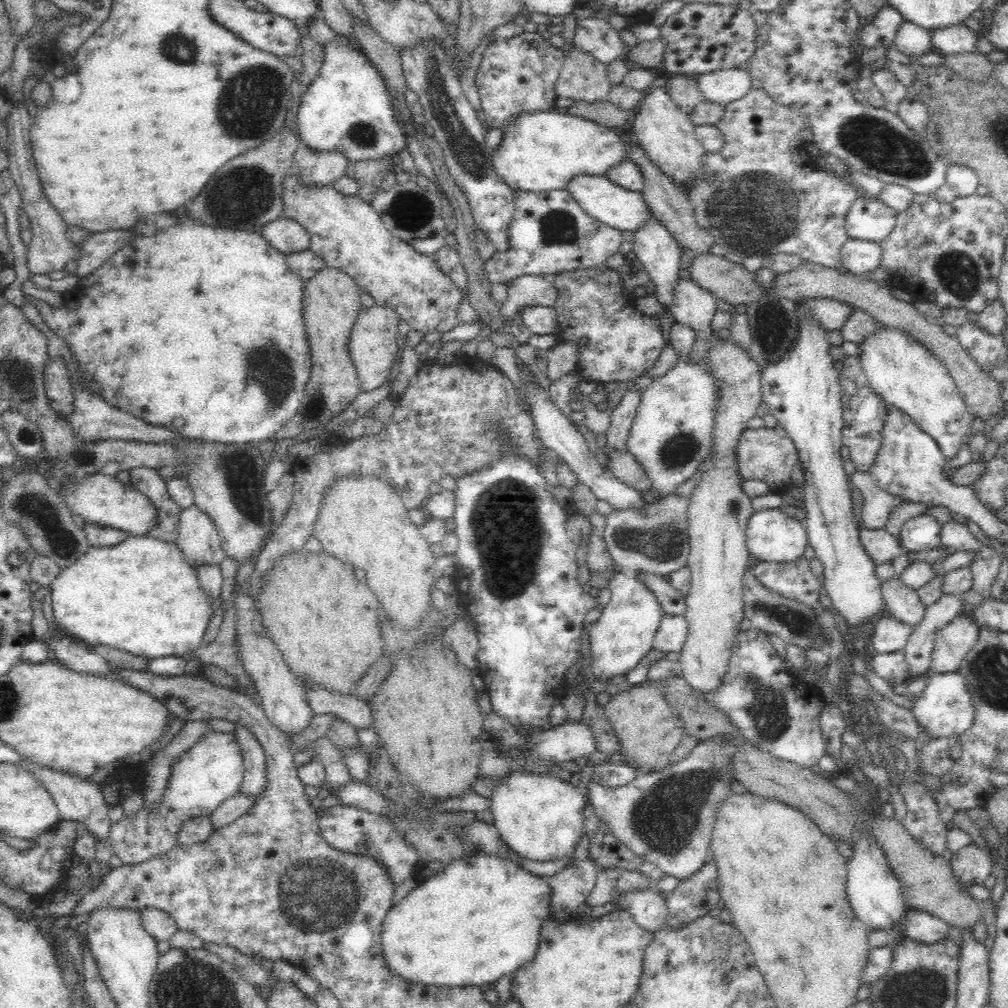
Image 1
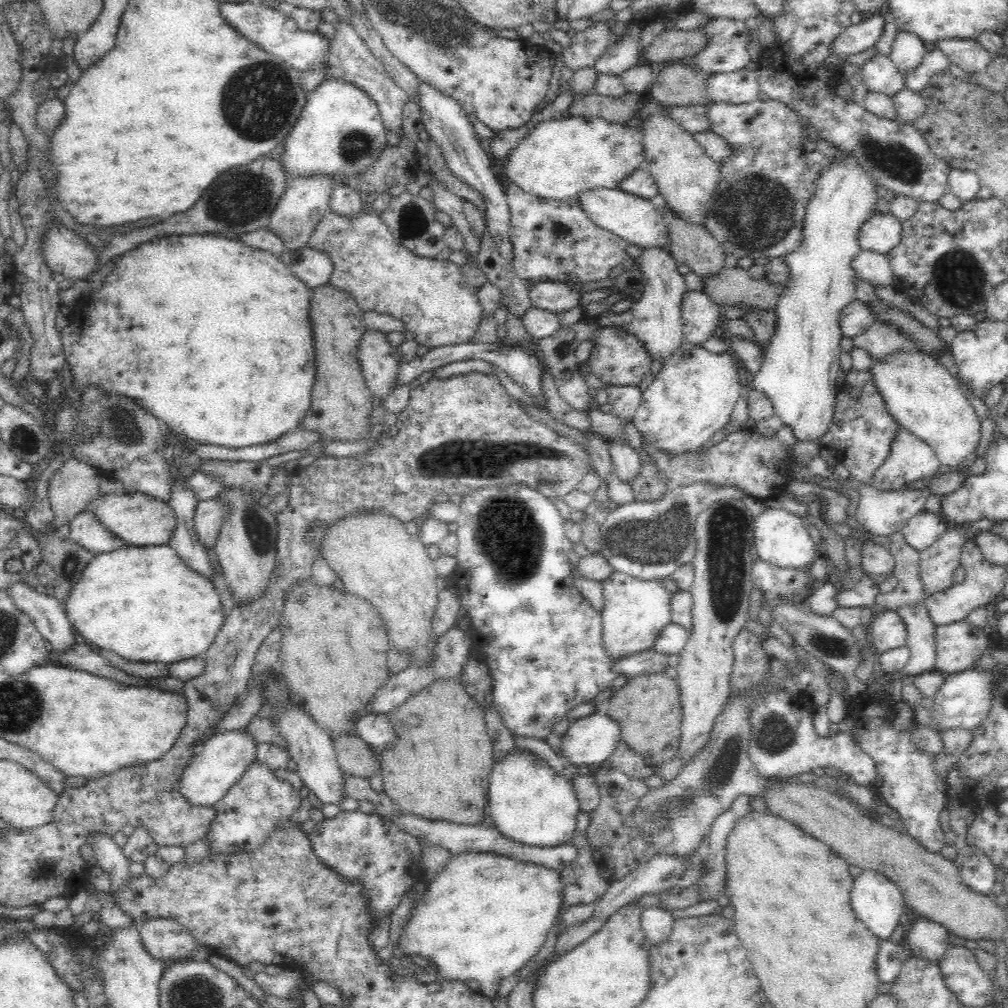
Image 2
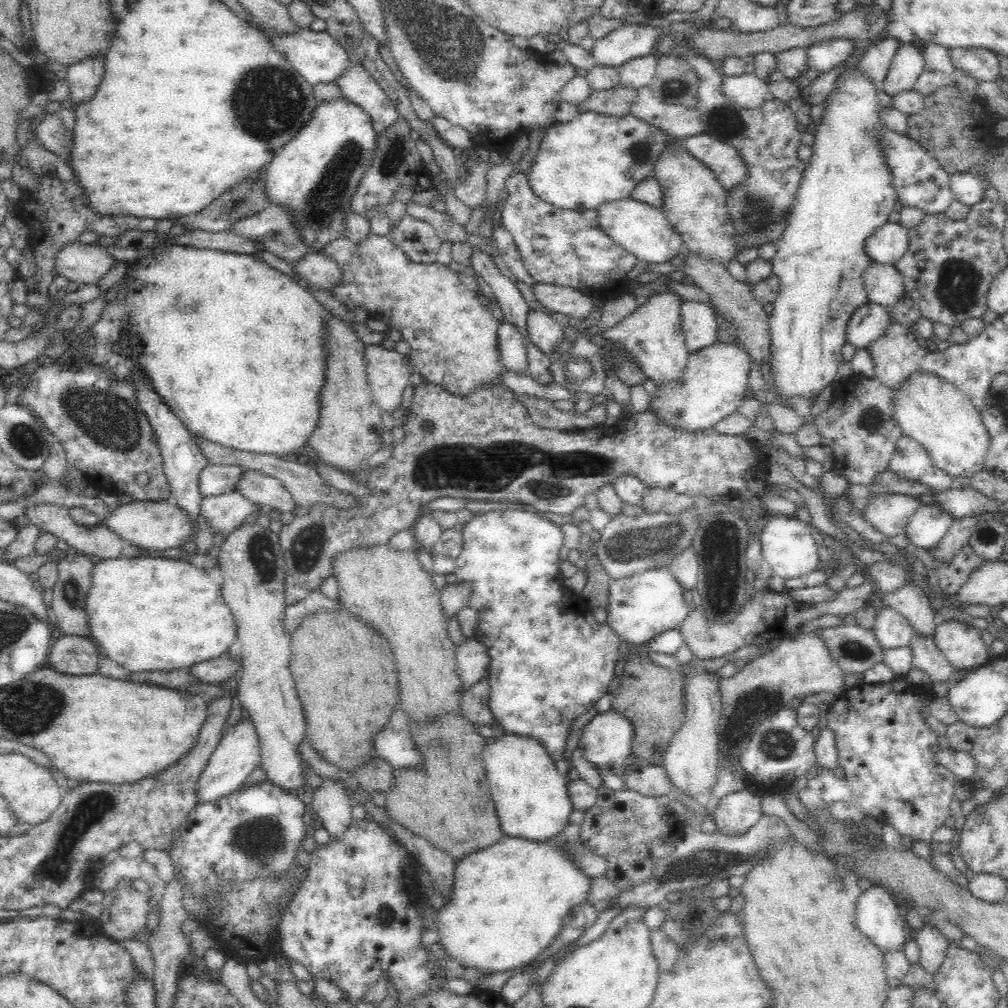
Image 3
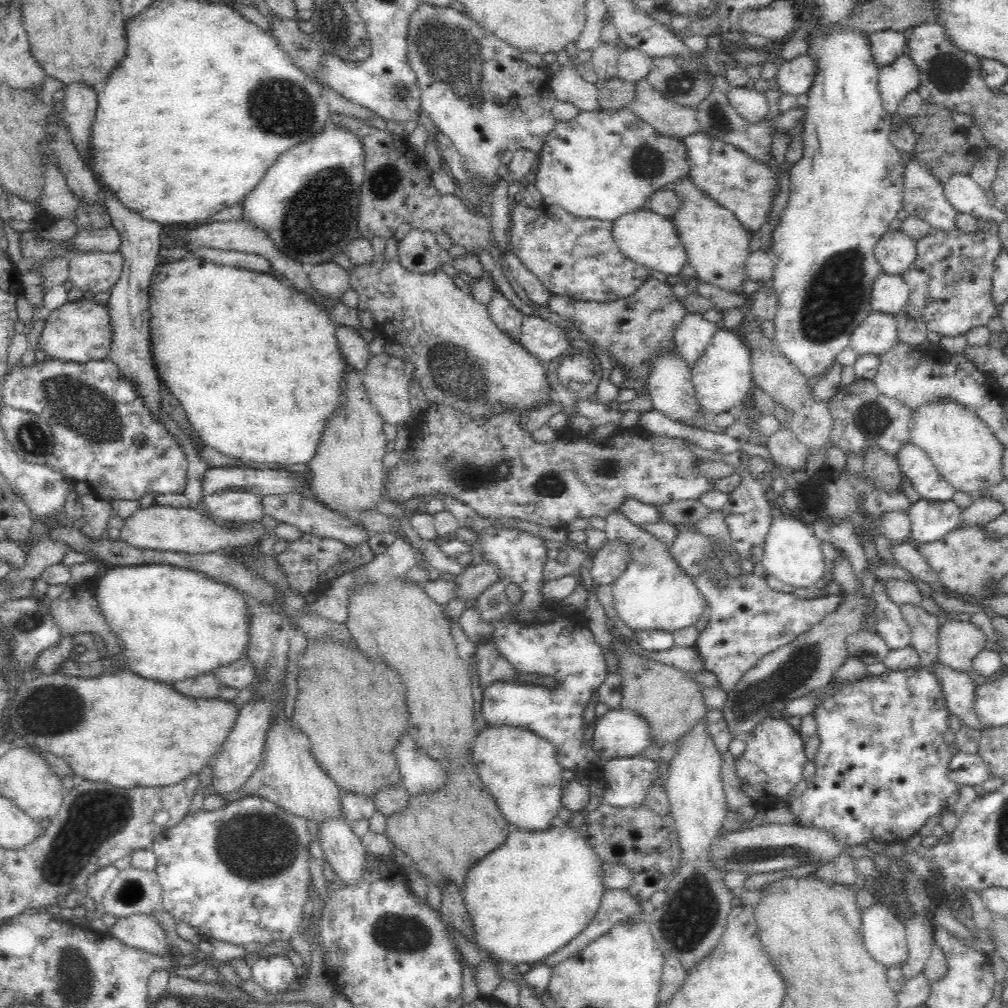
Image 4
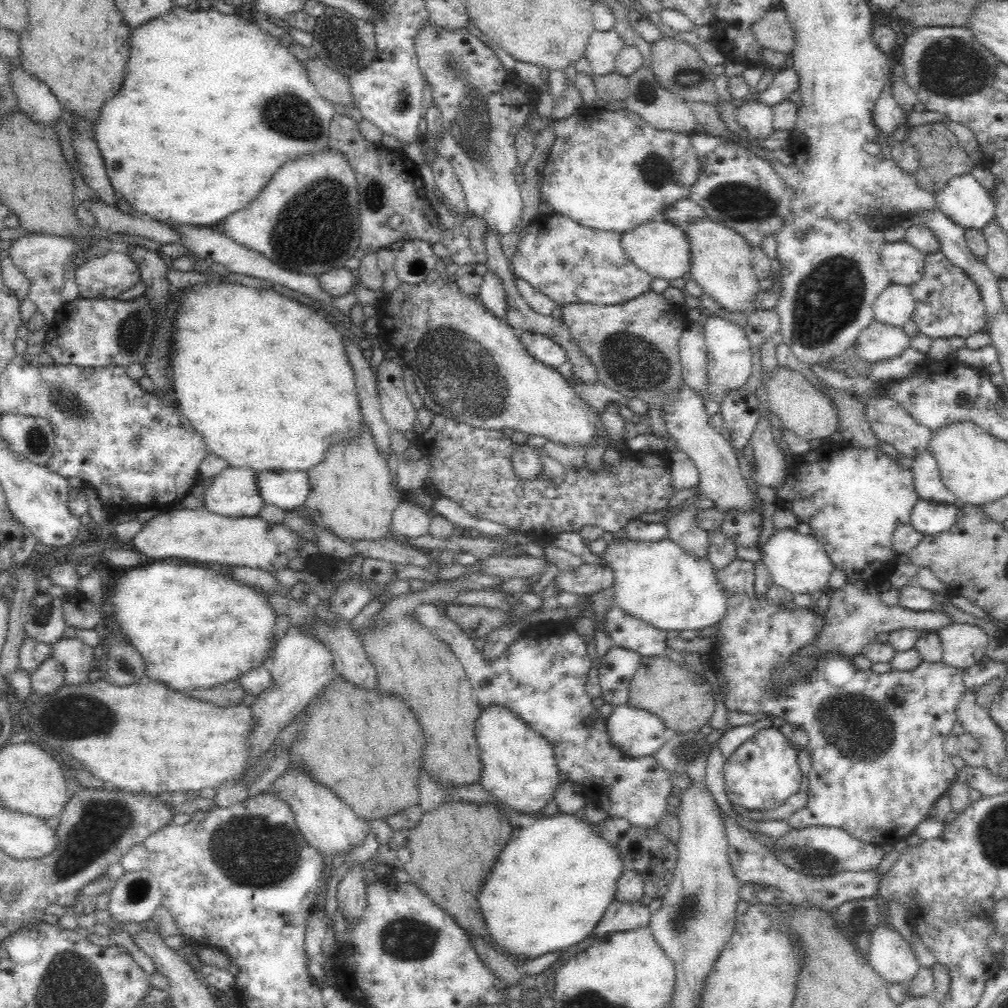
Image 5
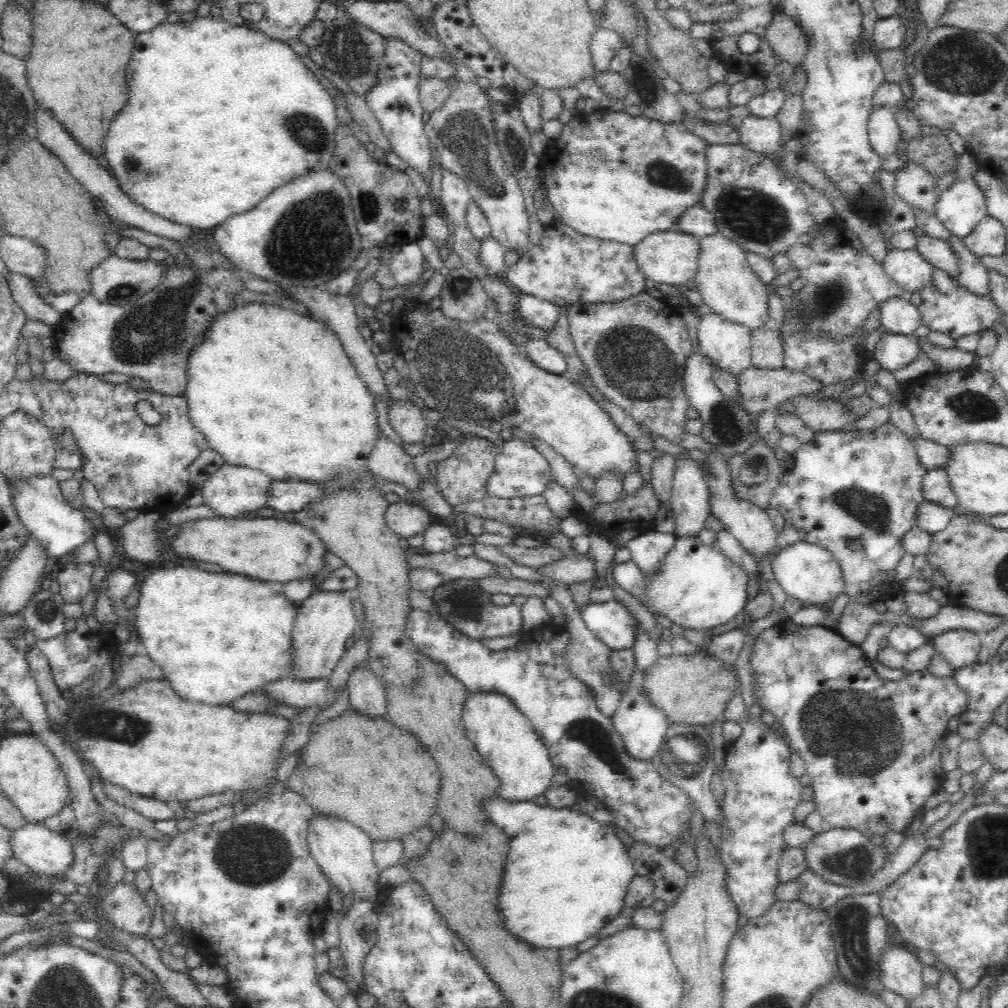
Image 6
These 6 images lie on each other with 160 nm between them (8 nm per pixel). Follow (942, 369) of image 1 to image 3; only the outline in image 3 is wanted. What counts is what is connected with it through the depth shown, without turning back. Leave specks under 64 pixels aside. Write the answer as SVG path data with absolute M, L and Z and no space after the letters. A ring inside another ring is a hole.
M932 373L912 375L894 395L893 417L898 421L903 435L920 443L931 456L934 466L950 477L974 478L985 469L985 456L989 452L990 435L982 422L979 410L956 386Z

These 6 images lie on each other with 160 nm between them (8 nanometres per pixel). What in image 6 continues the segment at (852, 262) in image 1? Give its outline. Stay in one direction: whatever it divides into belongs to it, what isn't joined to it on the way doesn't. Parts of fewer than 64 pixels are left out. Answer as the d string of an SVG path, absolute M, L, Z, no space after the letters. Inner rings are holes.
M889 298L879 305L880 322L890 334L913 336L916 328L921 326L921 314L908 298Z

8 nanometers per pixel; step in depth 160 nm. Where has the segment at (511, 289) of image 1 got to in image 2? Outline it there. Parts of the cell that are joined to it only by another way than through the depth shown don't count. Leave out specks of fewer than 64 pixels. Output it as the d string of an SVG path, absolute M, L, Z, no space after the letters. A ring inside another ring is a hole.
M538 281L529 288L529 297L534 307L561 313L580 306L581 294L566 282Z

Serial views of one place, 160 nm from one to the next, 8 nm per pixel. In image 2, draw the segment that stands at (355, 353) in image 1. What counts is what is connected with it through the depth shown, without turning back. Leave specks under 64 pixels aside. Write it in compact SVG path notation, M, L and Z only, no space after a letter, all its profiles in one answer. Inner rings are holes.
M368 332L359 343L358 358L363 377L370 392L384 402L398 384L395 384L401 360L392 352L392 345L384 332Z

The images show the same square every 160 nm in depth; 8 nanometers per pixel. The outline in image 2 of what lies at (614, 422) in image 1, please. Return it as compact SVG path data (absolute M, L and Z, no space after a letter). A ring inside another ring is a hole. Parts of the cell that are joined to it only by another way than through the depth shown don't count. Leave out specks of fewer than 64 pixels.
M609 441L609 453L613 464L613 473L623 483L630 484L640 475L642 463L640 453L626 442Z

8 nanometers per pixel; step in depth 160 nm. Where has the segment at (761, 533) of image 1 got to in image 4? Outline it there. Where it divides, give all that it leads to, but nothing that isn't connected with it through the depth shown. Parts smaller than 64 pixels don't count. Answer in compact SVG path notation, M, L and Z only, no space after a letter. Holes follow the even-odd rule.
M772 514L761 563L765 566L767 574L792 588L813 588L825 574L824 557L820 545L821 542L814 537L805 520Z

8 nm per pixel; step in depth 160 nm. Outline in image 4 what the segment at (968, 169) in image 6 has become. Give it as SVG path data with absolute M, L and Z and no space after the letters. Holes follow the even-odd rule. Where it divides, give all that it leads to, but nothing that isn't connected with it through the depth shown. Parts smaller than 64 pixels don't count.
M970 173L953 174L943 184L946 201L957 211L971 215L978 222L999 226L1007 220L1007 214L994 207L982 187Z

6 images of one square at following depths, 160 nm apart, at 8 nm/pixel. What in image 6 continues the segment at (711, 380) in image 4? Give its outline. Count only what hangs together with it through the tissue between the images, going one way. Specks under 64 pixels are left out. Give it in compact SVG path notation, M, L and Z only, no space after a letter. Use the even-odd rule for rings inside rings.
M714 312L701 315L699 323L699 352L718 368L736 376L751 366L750 330Z

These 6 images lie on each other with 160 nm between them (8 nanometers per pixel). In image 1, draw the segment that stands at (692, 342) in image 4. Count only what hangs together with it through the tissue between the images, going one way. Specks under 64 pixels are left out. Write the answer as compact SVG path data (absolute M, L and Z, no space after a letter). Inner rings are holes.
M692 279L677 282L669 310L675 322L694 330L696 336L710 328L716 314L716 299Z

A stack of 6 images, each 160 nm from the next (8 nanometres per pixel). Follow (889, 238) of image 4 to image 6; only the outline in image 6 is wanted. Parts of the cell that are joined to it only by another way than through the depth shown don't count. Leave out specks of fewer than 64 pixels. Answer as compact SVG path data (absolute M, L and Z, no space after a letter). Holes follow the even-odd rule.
M893 249L882 266L891 281L907 294L921 291L932 282L934 269L916 249Z

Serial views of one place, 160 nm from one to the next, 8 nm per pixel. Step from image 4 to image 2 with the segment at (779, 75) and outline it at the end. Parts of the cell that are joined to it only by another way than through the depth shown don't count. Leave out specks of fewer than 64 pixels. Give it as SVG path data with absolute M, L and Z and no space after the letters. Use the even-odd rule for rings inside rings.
M879 12L871 13L858 24L846 28L830 42L830 54L849 56L858 54L876 44L880 34L884 30L884 19Z

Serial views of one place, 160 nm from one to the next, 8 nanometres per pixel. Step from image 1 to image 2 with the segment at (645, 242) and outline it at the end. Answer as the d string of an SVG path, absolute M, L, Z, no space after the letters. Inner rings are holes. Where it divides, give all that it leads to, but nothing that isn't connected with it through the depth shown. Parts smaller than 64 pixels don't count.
M644 249L638 264L644 276L642 296L639 300L622 306L618 314L604 313L600 316L599 325L622 328L646 347L646 353L652 357L652 362L659 361L664 364L685 341L681 304L688 289L684 284L684 275L677 272L678 264L668 249Z

